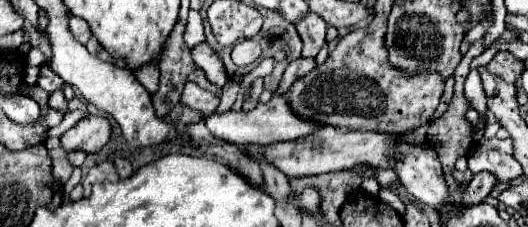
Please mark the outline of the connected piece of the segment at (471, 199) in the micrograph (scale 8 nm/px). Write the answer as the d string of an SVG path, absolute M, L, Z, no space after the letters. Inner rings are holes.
M480 172L472 178L472 182L468 184L464 196L462 196L462 206L476 206L476 204L482 204L488 194L492 192L494 184L496 184L496 176L490 174L490 172Z

